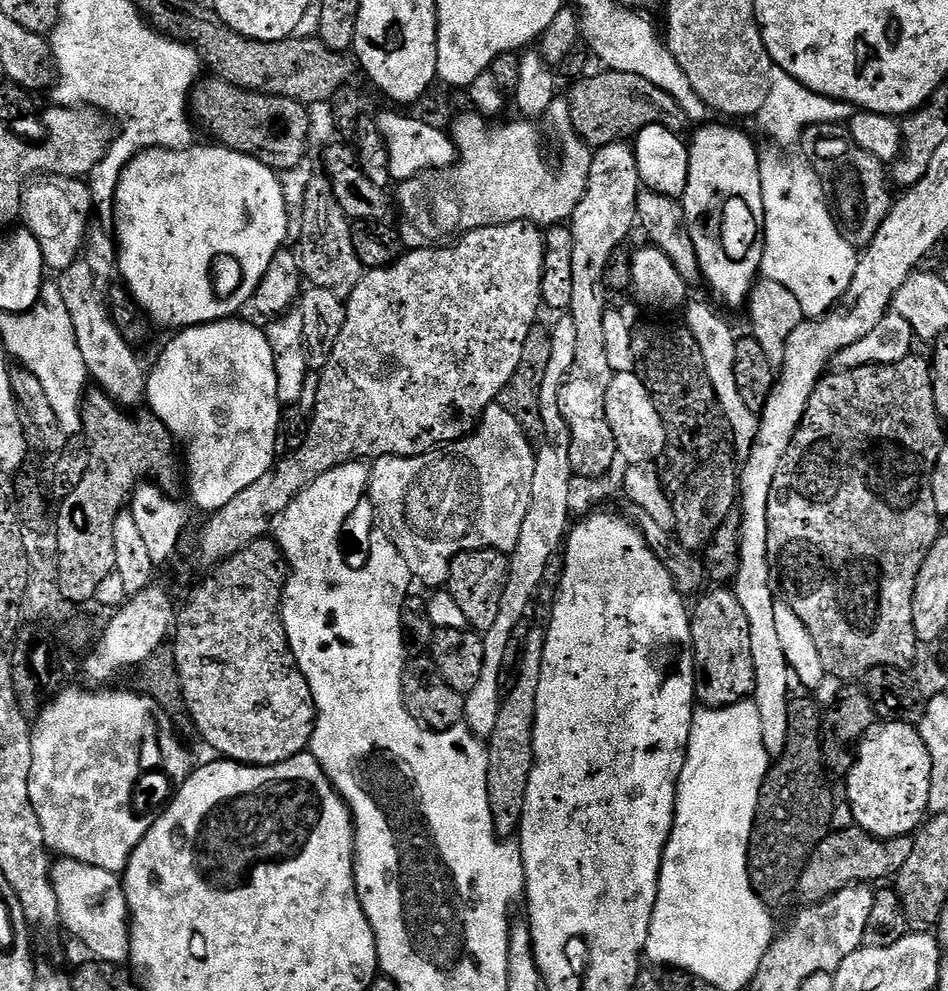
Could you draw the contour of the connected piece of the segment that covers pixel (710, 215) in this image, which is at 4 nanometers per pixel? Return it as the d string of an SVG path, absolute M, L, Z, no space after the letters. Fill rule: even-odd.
M705 123L696 133L688 144L688 181L686 190L682 197L684 213L686 214L686 223L690 230L690 238L694 242L694 250L698 254L698 266L703 283L708 283L708 288L725 304L728 308L743 309L748 302L748 295L752 292L752 285L756 283L761 275L760 267L764 257L764 203L762 202L762 178L760 177L761 153L756 153L756 144L744 132L739 132L736 128L727 128L724 124Z

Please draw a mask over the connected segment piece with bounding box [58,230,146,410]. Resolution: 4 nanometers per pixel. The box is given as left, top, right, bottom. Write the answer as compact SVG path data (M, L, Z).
M89 231L84 251L77 260L70 265L65 272L59 273L58 285L61 290L62 299L66 302L67 311L70 313L74 330L77 334L78 349L82 352L82 358L88 367L88 375L93 381L97 380L99 391L102 391L111 398L115 404L125 410L136 410L139 404L143 405L146 400L146 368L140 365L137 349L132 348L118 334L114 322L110 318L108 309L108 291L114 287L114 280L118 272L118 245L113 233Z

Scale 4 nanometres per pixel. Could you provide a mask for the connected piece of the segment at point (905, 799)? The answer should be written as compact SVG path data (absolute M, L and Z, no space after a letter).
M902 720L872 724L860 740L846 777L853 825L880 840L912 836L929 815L930 754L919 731L910 725Z

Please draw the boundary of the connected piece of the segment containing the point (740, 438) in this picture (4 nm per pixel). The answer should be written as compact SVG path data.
M690 304L687 305L689 308L686 327L694 342L698 342L698 350L702 350L702 358L706 362L706 374L710 374L710 386L714 386L714 394L718 398L720 409L728 419L735 455L746 458L752 452L760 429L760 421L757 413L751 412L746 407L746 402L742 402L741 396L738 395L738 381L734 378L734 346L738 339L737 333L732 333L731 326L710 305Z

